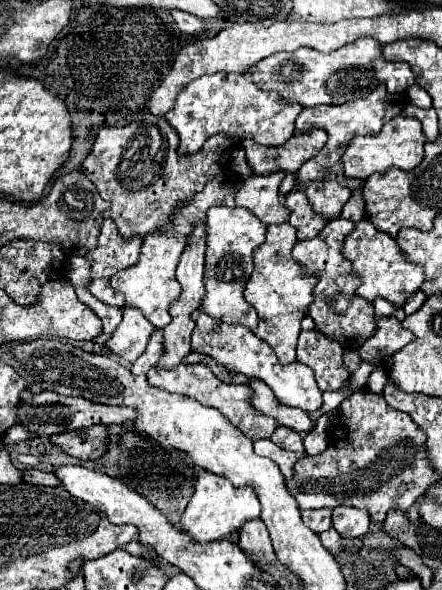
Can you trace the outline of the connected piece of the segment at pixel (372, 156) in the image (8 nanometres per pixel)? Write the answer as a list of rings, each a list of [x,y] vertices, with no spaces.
[[[397,115],[389,123],[383,125],[381,133],[367,135],[367,137],[355,137],[351,145],[347,145],[341,157],[343,167],[345,167],[345,177],[365,181],[371,173],[385,173],[389,167],[411,171],[423,159],[423,145],[425,145],[425,135],[421,131],[421,123],[413,117]]]

